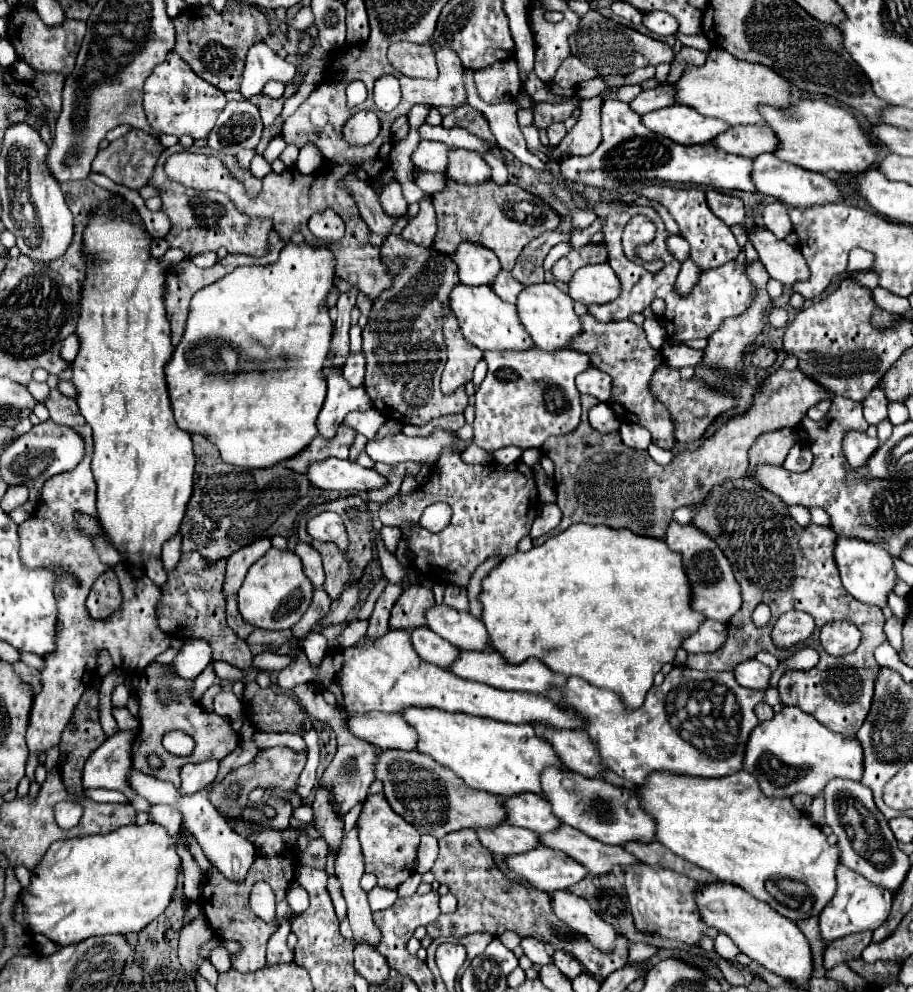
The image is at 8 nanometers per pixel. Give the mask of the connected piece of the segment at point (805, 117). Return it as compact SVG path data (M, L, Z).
M800 100L788 110L760 106L760 112L766 118L766 124L774 128L780 140L778 144L782 144L774 154L784 162L822 174L860 174L876 162L876 144L868 138L856 116L842 106L834 106L826 100Z

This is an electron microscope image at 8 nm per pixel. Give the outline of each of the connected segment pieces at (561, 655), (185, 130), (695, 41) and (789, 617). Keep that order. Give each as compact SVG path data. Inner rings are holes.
M572 524L564 532L548 538L542 546L534 546L530 552L516 552L516 554L508 556L484 578L480 602L484 606L482 622L490 632L492 650L500 652L510 662L524 662L526 658L536 656L548 668L552 668L552 672L560 672L568 678L580 676L598 688L610 688L610 690L618 692L622 696L622 700L626 700L628 708L638 708L644 702L646 692L654 684L654 674L658 674L664 664L674 662L674 654L676 654L678 646L682 646L682 640L688 638L692 632L696 632L700 628L700 624L706 620L706 616L702 616L700 612L696 612L692 608L692 586L690 586L688 576L686 576L682 556L678 556L678 552L672 552L664 540L640 536L640 534L634 534L626 528L614 530L614 528L604 526L604 524L598 524L598 526Z
M170 52L166 60L154 68L144 84L144 110L156 136L190 134L192 138L206 138L224 106L224 92L196 76L192 68L174 52Z
M676 32L674 36L676 36L676 40L682 42L682 46L690 46L690 48L696 48L696 50L702 50L702 52L710 52L710 48L712 48L710 40L708 40L704 34L686 36L686 34L682 34L682 32Z
M786 612L778 618L772 630L772 640L778 648L790 648L798 642L804 642L814 632L814 620L806 612Z

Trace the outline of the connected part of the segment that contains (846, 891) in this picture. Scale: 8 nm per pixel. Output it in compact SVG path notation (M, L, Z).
M840 864L838 868L838 892L834 900L822 910L820 914L820 932L824 940L838 940L854 932L864 930L876 930L882 926L890 914L892 896L884 888L878 888L876 884L870 884L864 876L858 876L854 870Z

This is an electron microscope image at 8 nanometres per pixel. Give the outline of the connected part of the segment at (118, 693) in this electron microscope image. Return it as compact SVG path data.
M118 684L112 692L112 704L114 706L126 706L128 698L130 698L130 690L124 684Z

